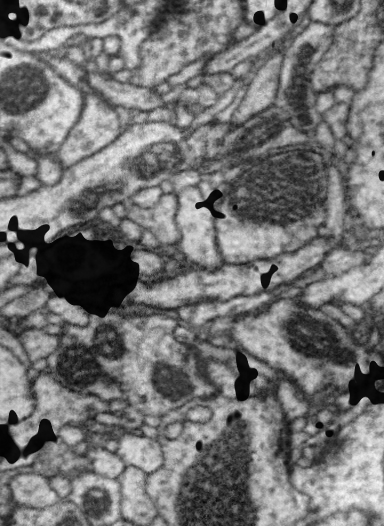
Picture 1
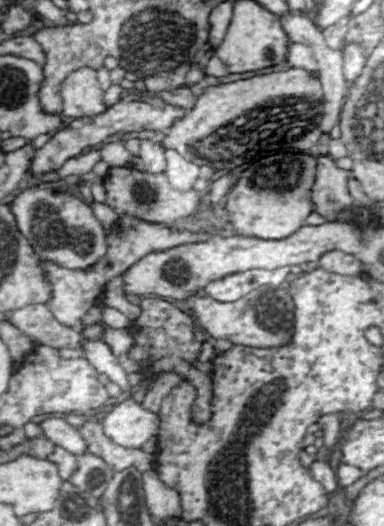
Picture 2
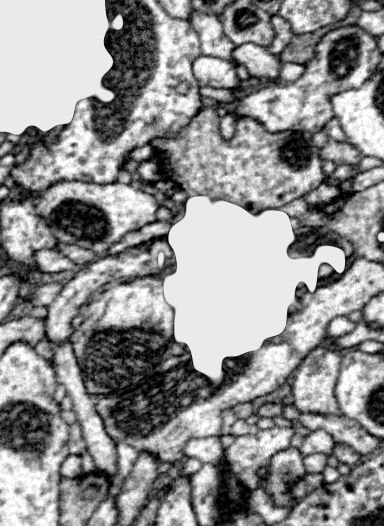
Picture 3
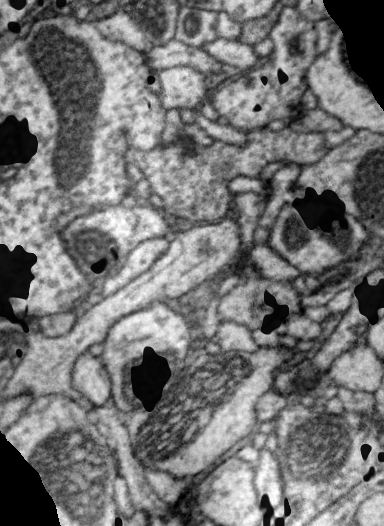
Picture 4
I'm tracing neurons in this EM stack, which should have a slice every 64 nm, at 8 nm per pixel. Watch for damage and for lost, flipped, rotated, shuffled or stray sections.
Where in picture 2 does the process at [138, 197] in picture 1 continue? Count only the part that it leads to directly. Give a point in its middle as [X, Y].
[115, 154]

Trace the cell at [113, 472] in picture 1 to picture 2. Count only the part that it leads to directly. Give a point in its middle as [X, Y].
[57, 430]

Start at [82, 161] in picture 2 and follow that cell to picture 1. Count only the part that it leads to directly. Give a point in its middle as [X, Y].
[49, 171]

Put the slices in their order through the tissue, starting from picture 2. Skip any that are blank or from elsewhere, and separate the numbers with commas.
2, 4, 3, 1

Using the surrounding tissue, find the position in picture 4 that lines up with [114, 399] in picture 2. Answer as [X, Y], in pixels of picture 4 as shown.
[208, 107]

